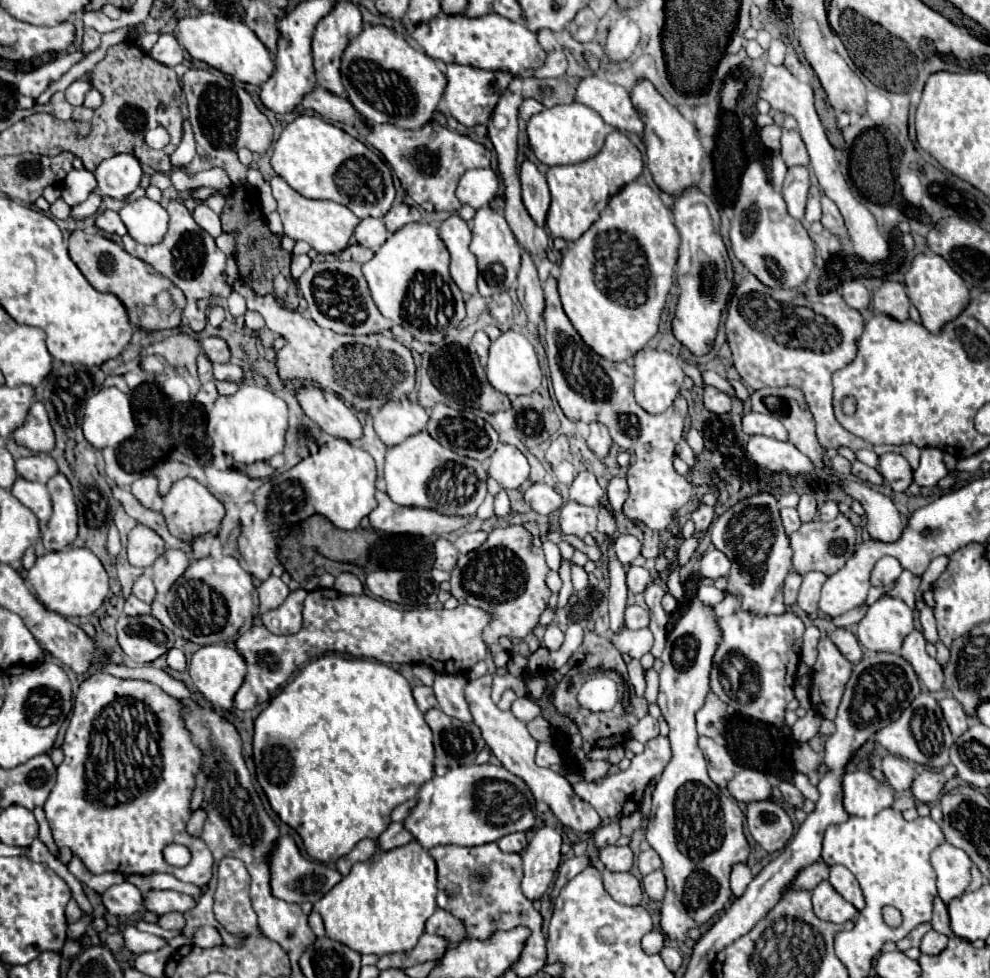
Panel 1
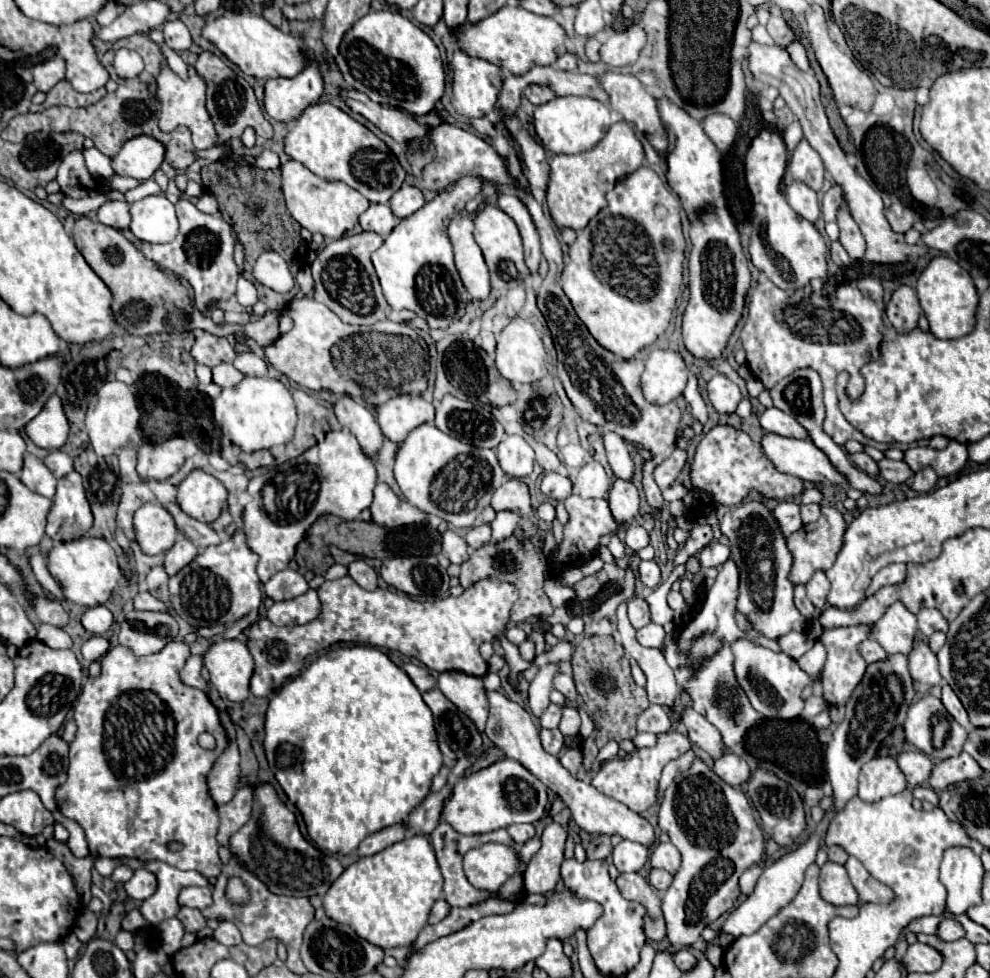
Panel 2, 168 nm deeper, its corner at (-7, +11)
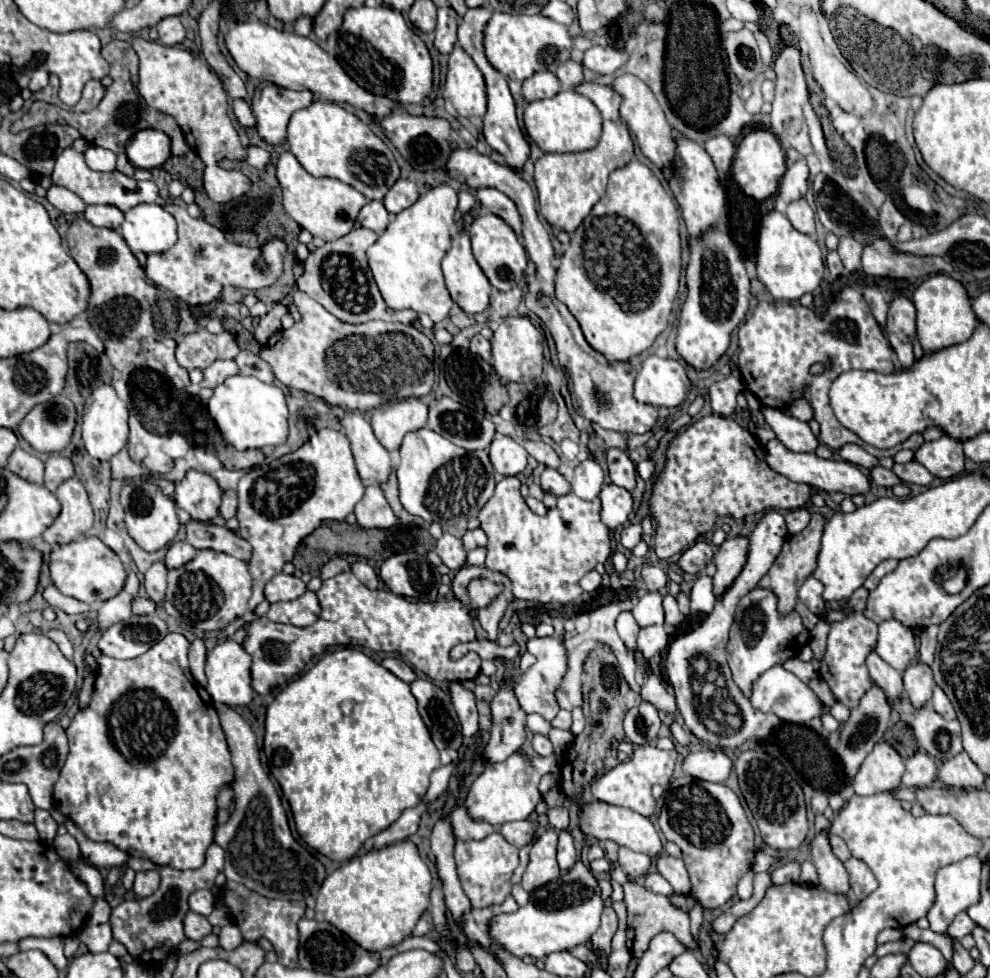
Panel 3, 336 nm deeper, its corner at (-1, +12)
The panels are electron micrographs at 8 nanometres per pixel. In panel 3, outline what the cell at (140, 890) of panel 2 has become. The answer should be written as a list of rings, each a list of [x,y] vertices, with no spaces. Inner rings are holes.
[[[154,870],[138,872],[134,880],[134,892],[136,896],[150,896],[160,886],[160,874]]]

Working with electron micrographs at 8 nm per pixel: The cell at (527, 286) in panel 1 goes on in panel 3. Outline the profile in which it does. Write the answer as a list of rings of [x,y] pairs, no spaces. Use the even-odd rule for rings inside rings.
[[[480,188],[480,190],[476,190],[476,198],[488,212],[500,216],[522,240],[522,222],[520,222],[516,204],[504,192],[500,192],[496,188]]]

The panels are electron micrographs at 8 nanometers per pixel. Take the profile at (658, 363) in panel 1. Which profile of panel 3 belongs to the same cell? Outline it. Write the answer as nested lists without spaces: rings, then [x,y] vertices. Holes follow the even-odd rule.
[[[648,356],[634,382],[634,398],[650,406],[676,408],[684,402],[688,378],[676,360]]]

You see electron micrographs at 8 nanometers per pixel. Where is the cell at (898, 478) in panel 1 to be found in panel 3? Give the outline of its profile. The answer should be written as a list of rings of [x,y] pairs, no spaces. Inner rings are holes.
[[[942,436],[934,442],[924,442],[916,450],[916,460],[926,466],[936,478],[948,480],[964,470],[964,452],[962,442],[950,436]]]

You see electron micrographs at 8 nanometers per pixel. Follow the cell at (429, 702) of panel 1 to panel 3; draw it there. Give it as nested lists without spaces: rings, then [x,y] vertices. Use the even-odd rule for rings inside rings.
[[[384,658],[382,660],[382,666],[386,668],[386,670],[390,670],[394,676],[398,676],[400,680],[404,680],[404,682],[412,682],[412,680],[416,680],[416,674],[402,662],[402,660],[398,660],[398,658]]]

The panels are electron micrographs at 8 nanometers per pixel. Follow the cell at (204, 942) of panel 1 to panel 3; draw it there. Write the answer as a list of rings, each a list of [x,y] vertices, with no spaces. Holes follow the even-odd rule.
[[[226,924],[226,926],[220,930],[218,938],[220,938],[220,946],[222,946],[224,950],[234,950],[234,948],[238,948],[238,946],[244,942],[242,932],[240,932],[240,928],[238,928],[236,924]]]

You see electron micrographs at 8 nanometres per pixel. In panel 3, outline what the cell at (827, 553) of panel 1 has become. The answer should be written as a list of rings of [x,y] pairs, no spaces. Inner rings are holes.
[[[812,514],[810,518],[810,524],[794,534],[794,536],[788,536],[784,546],[782,546],[782,552],[778,554],[778,558],[774,560],[772,568],[768,570],[768,574],[758,582],[758,588],[766,588],[766,590],[772,590],[778,598],[778,612],[780,614],[790,614],[798,602],[798,588],[806,582],[806,578],[814,572],[816,568],[816,556],[818,556],[818,548],[820,548],[820,538],[822,538],[822,528],[824,528],[824,516],[822,514]]]

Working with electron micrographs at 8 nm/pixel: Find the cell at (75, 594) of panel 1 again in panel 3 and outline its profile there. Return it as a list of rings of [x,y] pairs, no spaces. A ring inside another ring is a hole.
[[[84,536],[70,544],[56,546],[50,556],[50,574],[52,574],[54,586],[62,594],[82,600],[86,604],[116,596],[126,582],[126,568],[120,556],[114,550],[110,550],[100,538],[94,538],[94,536]]]

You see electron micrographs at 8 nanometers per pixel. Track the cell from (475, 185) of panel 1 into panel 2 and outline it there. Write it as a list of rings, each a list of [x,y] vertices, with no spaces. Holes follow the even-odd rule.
[[[466,175],[450,189],[440,191],[414,215],[402,219],[392,233],[384,239],[382,247],[372,253],[372,263],[380,279],[388,305],[396,311],[408,309],[422,317],[430,329],[448,329],[450,323],[464,315],[464,307],[470,301],[466,287],[454,265],[454,251],[448,237],[448,223],[466,201],[482,193],[484,179],[478,175]]]

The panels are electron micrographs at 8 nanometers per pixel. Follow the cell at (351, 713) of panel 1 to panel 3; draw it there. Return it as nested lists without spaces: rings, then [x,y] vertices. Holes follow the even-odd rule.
[[[342,648],[336,652],[326,654],[312,670],[308,670],[304,676],[300,676],[298,680],[292,680],[276,698],[274,702],[268,706],[266,712],[266,736],[264,736],[264,752],[268,756],[268,766],[272,776],[278,780],[282,794],[288,798],[290,808],[292,808],[292,816],[296,822],[296,832],[298,836],[316,852],[324,854],[326,858],[334,860],[334,862],[346,862],[350,860],[360,848],[362,844],[376,836],[378,832],[386,830],[394,820],[398,820],[398,816],[406,810],[406,808],[414,808],[422,802],[428,784],[430,784],[430,774],[440,766],[440,754],[430,738],[430,732],[426,728],[426,724],[422,722],[418,710],[416,710],[416,698],[410,692],[410,686],[406,682],[402,682],[400,678],[396,678],[392,672],[388,672],[386,668],[382,668],[380,664],[376,664],[372,658],[368,658],[366,654],[352,650],[352,648]]]

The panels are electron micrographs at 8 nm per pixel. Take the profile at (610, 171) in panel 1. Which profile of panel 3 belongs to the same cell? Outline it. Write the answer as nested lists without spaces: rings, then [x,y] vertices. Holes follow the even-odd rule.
[[[604,122],[602,138],[596,148],[572,154],[544,154],[534,162],[534,182],[538,190],[540,214],[552,228],[572,234],[590,214],[592,206],[604,196],[608,174],[626,166],[634,158],[634,146],[624,122]]]

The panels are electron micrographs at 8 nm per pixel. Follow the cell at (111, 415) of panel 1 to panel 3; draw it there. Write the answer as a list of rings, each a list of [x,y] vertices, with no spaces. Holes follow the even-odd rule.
[[[108,384],[98,386],[84,404],[84,416],[82,416],[82,440],[92,458],[98,460],[110,460],[114,454],[118,454],[126,442],[128,442],[128,408],[118,398],[116,390]]]

